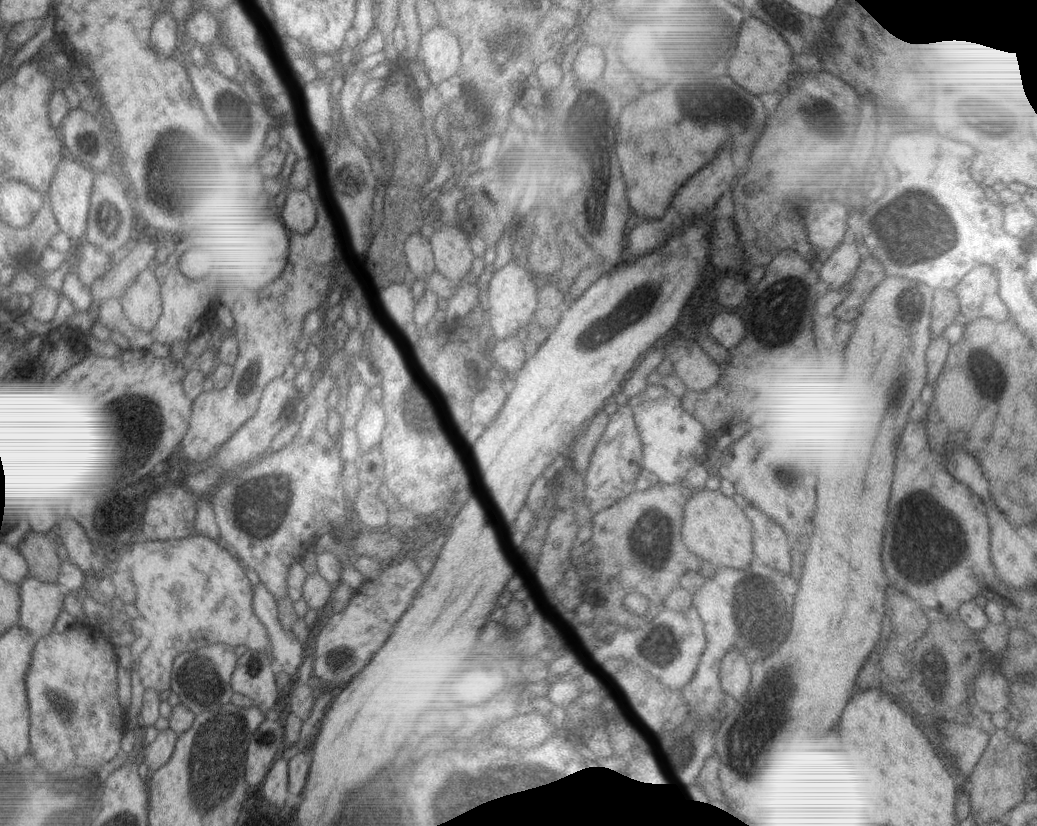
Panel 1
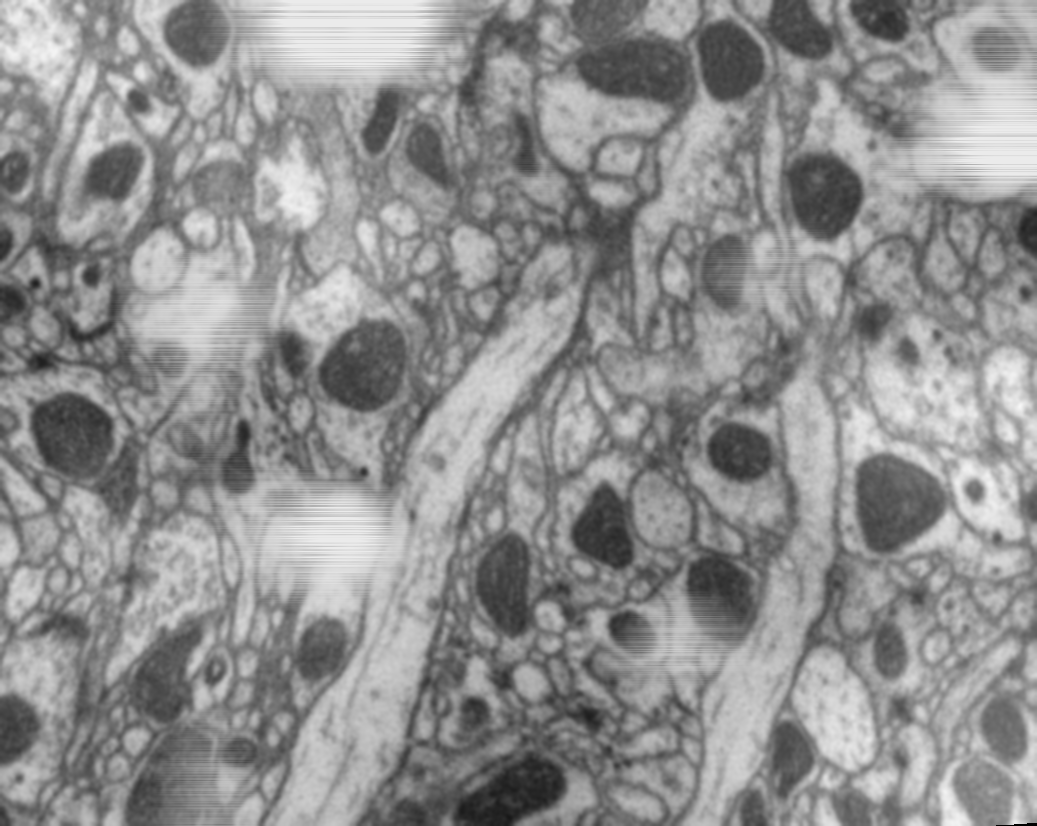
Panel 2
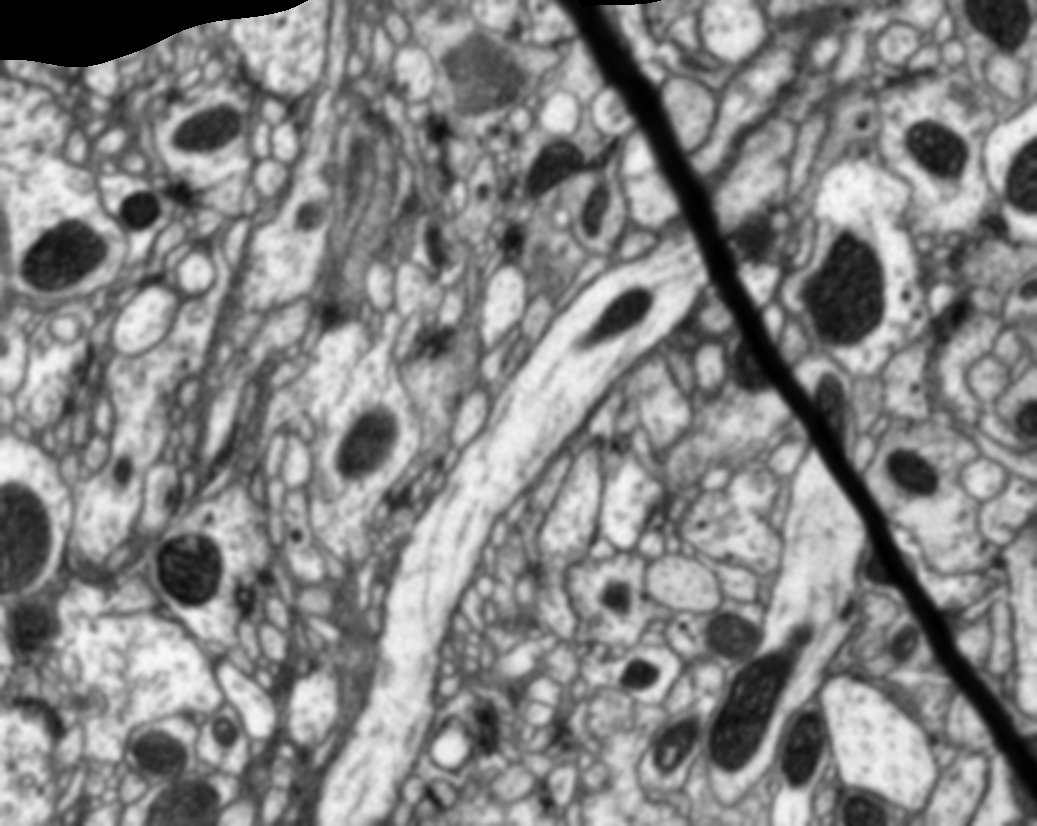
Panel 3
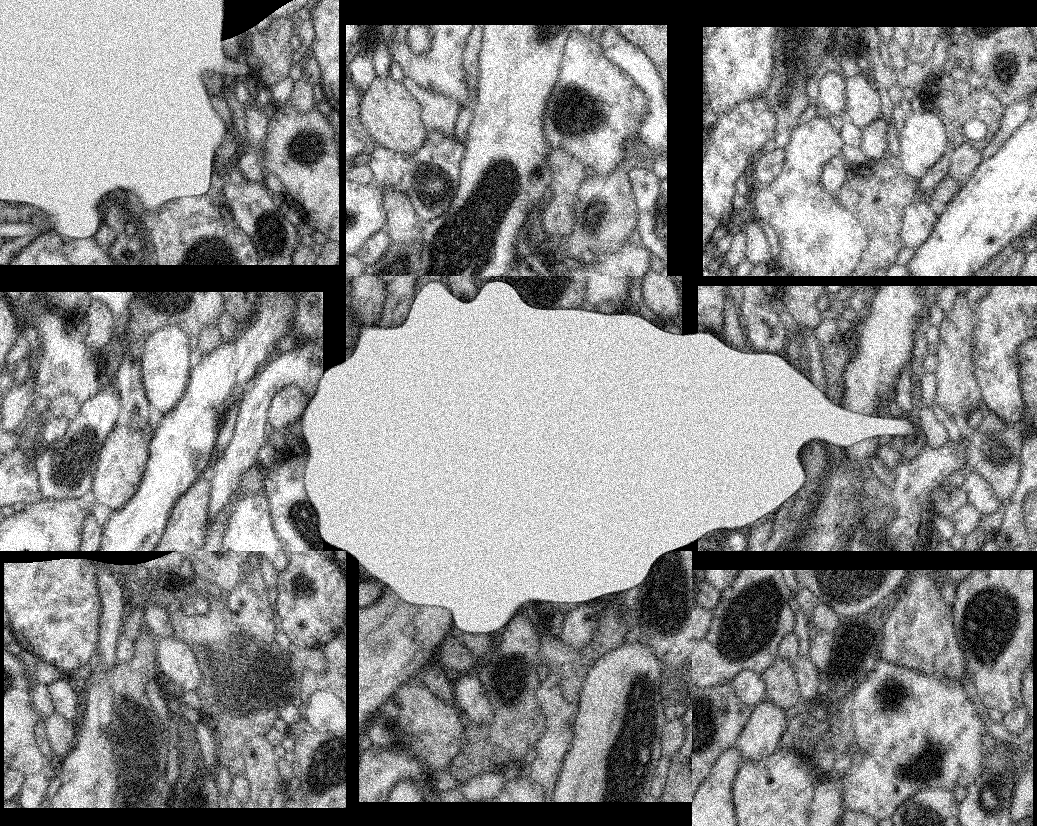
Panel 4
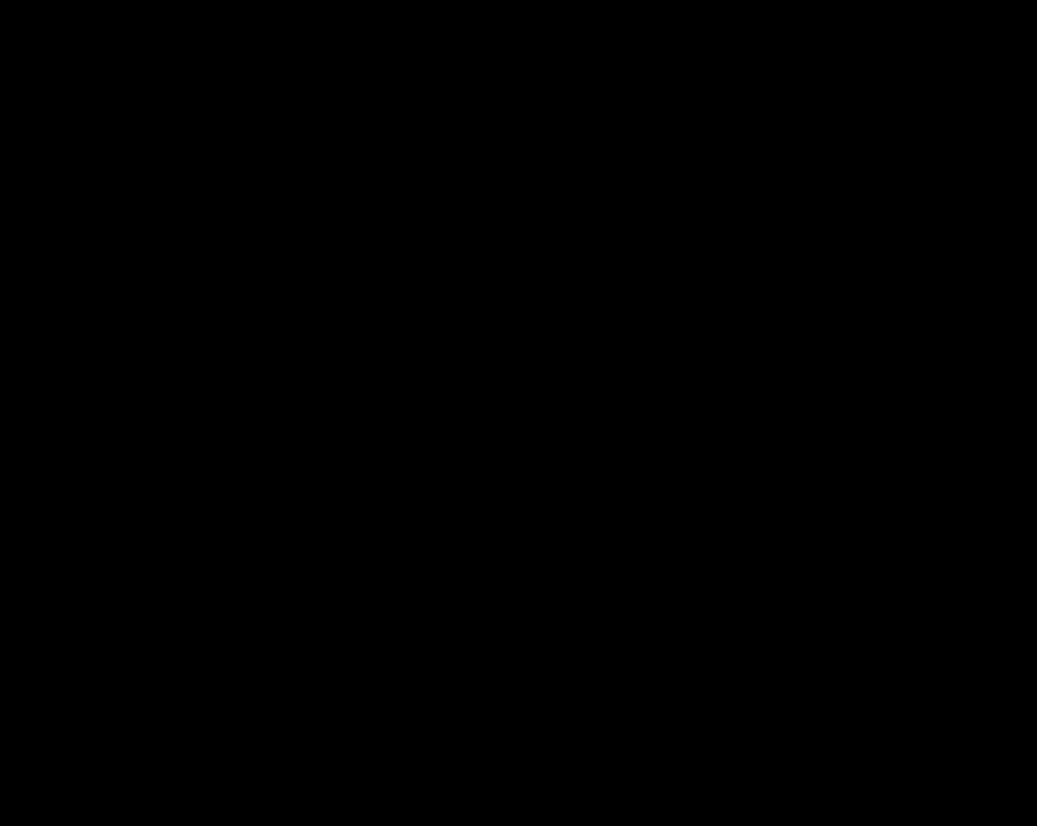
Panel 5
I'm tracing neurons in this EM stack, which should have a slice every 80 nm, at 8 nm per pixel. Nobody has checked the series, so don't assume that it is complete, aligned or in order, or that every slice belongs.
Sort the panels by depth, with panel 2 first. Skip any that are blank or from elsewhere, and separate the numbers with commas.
2, 1, 3, 4

